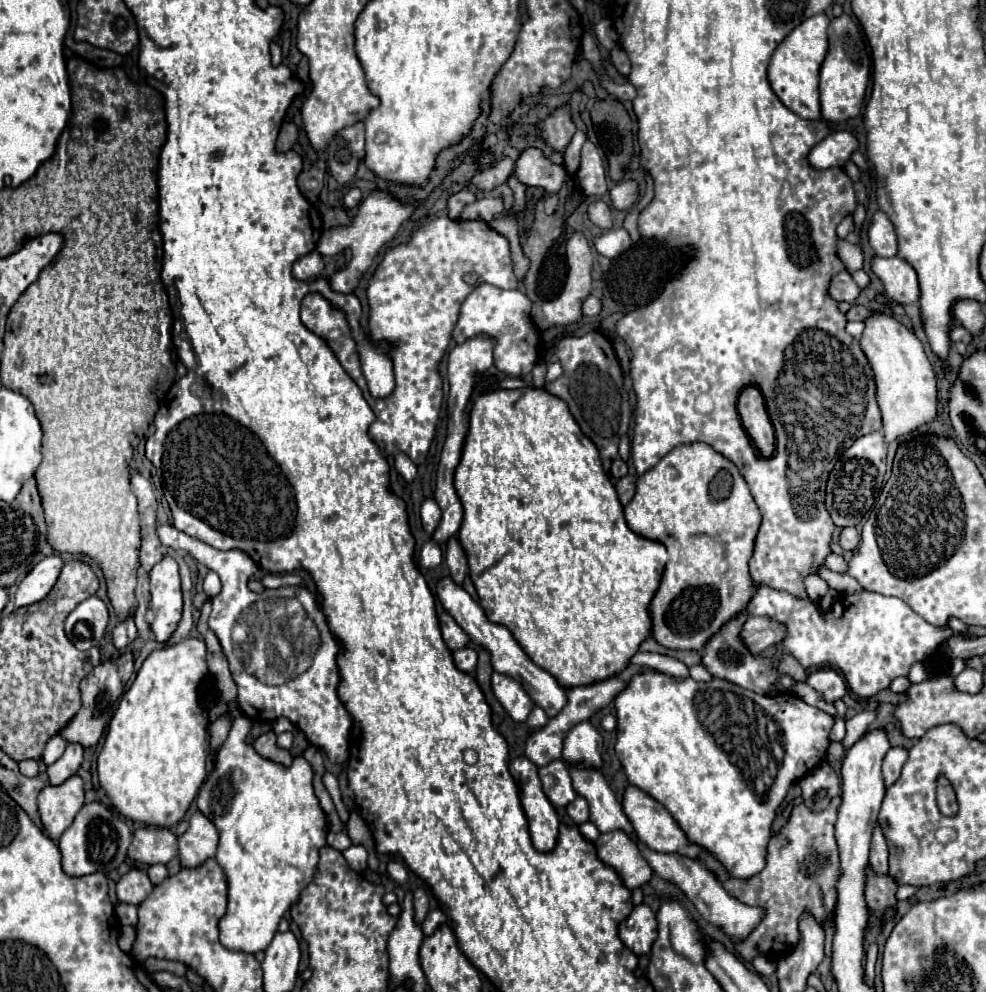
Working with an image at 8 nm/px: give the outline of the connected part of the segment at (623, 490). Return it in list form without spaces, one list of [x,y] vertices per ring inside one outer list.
[[[628,474],[616,482],[616,492],[618,492],[618,500],[622,506],[626,506],[632,500],[634,490],[636,490],[636,476],[634,474]]]

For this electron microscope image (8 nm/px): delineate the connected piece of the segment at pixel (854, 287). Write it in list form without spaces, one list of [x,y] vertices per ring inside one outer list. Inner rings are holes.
[[[844,270],[844,272],[840,272],[840,274],[836,274],[836,276],[832,278],[828,292],[830,292],[830,296],[832,296],[834,300],[838,300],[838,302],[842,302],[842,300],[854,302],[854,300],[858,298],[858,294],[860,294],[860,288],[858,288],[858,284],[854,282],[852,274],[850,274],[848,270]]]

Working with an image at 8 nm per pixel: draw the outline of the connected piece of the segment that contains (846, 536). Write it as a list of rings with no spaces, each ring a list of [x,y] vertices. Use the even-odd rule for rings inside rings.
[[[844,528],[842,530],[842,536],[840,536],[840,546],[846,550],[846,552],[854,552],[860,544],[860,534],[856,528]]]

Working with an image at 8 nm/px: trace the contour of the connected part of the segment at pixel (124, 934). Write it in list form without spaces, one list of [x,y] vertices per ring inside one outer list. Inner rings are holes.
[[[123,926],[120,932],[118,945],[122,951],[130,953],[135,939],[136,939],[135,927]]]

